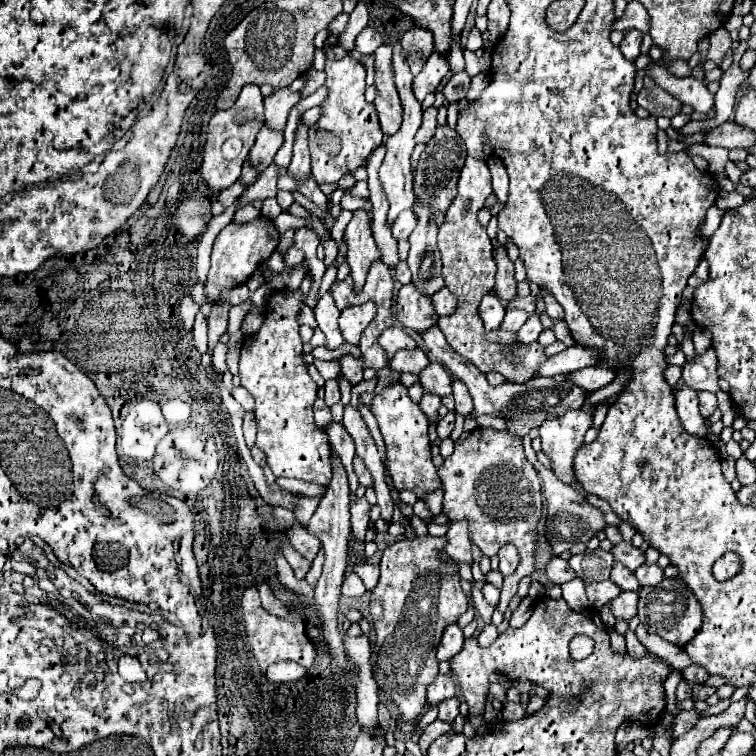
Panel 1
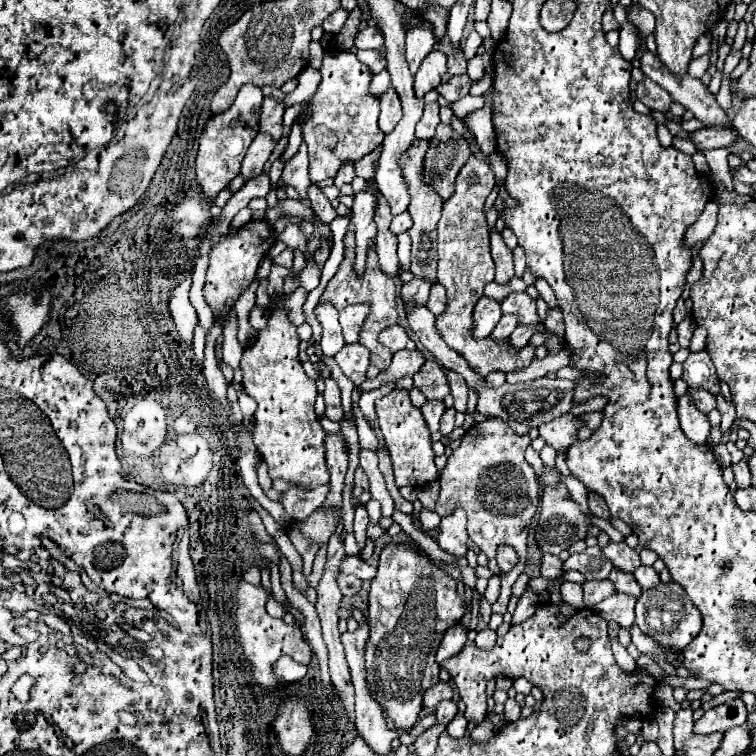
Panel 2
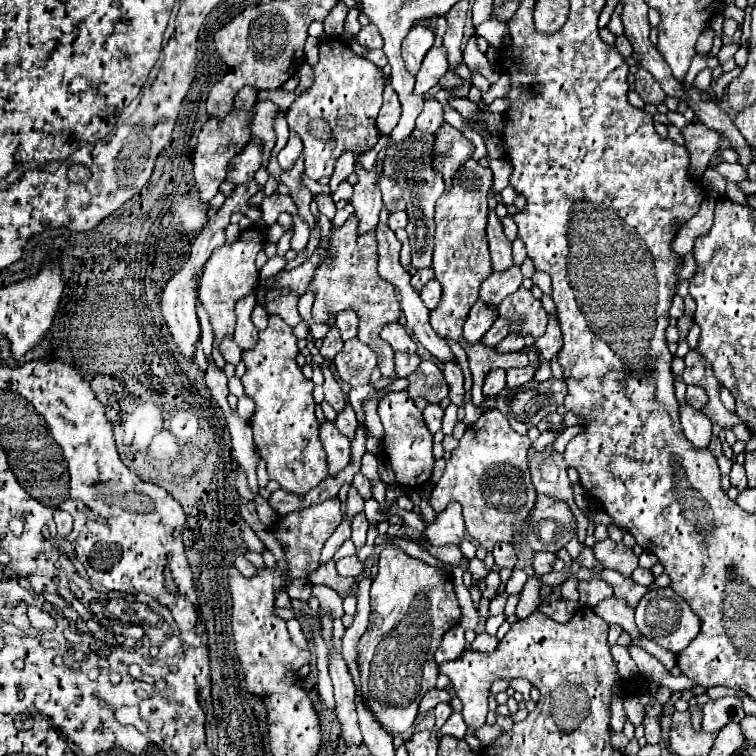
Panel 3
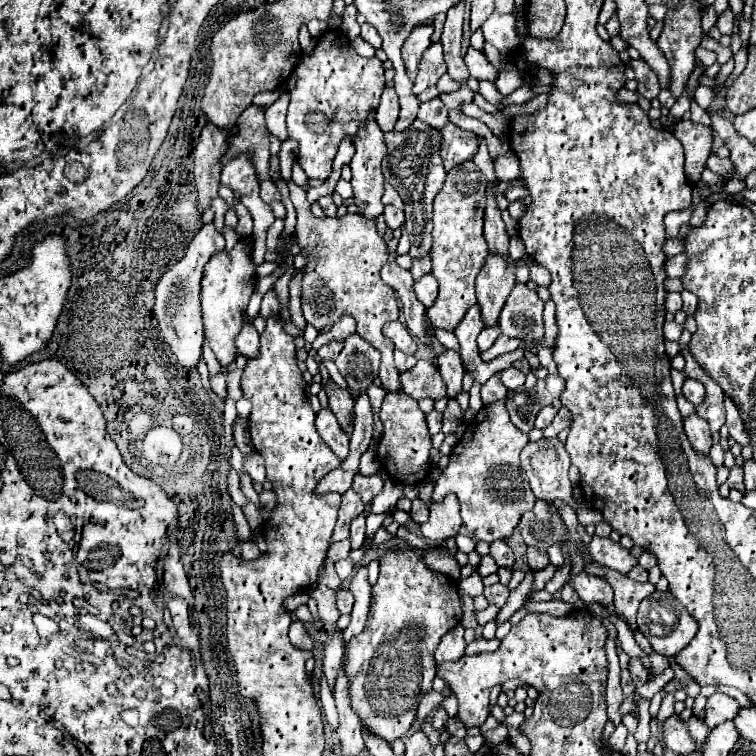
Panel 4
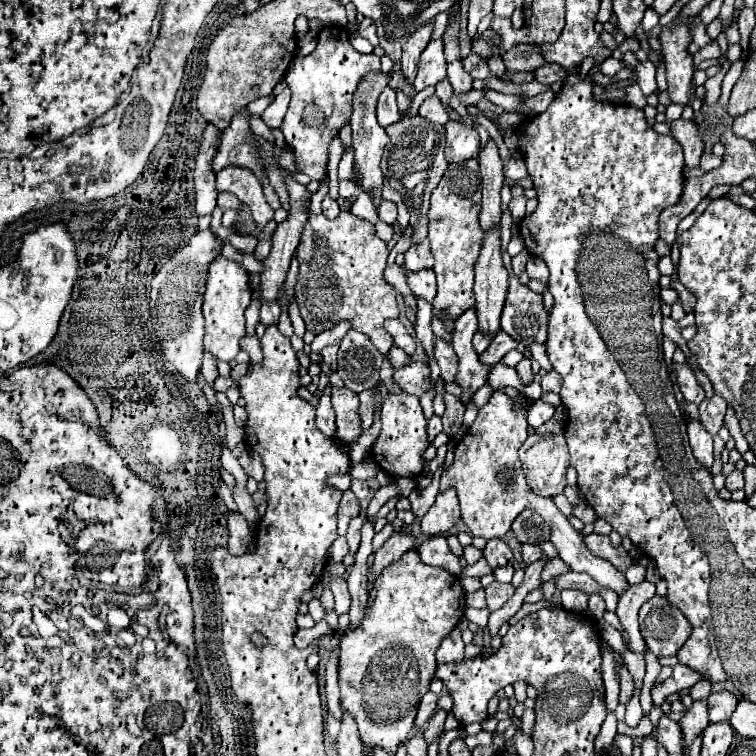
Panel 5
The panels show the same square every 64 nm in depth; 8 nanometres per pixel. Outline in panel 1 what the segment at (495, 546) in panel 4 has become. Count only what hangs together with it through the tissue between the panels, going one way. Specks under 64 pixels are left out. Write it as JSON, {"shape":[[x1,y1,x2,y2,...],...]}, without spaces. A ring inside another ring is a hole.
{"shape":[[502,546,500,548,500,552,498,552,498,558,500,558,500,572,504,574,504,576,508,576,508,574,512,574,514,570,516,570,516,566,518,566,518,550,514,548,514,546]]}

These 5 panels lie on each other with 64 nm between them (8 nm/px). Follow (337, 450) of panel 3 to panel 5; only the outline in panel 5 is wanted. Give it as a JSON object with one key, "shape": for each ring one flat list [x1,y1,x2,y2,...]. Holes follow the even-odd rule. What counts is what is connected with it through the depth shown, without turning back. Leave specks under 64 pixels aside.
{"shape":[[328,384,324,388,320,400,318,400,318,410,316,410,316,426,328,438,332,438,334,430,336,430,336,426,334,426,334,410,332,410,332,404,330,404,330,390,332,390,332,386]]}

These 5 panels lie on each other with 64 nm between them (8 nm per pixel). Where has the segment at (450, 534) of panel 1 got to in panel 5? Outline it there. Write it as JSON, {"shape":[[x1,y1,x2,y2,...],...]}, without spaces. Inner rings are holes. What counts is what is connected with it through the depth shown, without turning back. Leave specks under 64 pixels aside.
{"shape":[[448,488,436,496,436,502,430,506,430,510,422,516,422,532,426,536,446,534,460,518,460,506,458,496,454,488]]}

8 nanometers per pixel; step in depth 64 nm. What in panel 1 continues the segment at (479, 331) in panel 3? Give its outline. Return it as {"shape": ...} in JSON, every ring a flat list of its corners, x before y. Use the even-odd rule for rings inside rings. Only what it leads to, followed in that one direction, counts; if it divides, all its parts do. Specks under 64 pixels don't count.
{"shape":[[486,294,486,296,482,298,482,302,480,302,478,312,480,312,480,318,482,318,482,322,484,322,484,330,490,332,490,330,494,330,494,328,500,328,500,322,502,322,506,310,504,310,500,298,496,298,496,296,492,296,492,294]]}

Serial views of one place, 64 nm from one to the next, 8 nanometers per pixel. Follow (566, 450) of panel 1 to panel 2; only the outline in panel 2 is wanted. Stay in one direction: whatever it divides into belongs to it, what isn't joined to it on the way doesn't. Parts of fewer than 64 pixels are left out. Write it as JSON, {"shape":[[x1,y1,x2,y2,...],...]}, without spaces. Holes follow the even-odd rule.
{"shape":[[564,414,560,418,554,418,546,424,540,424,540,436,546,440,546,444,552,444,556,450,566,452,566,448,576,440,576,430,582,426,572,414]]}

